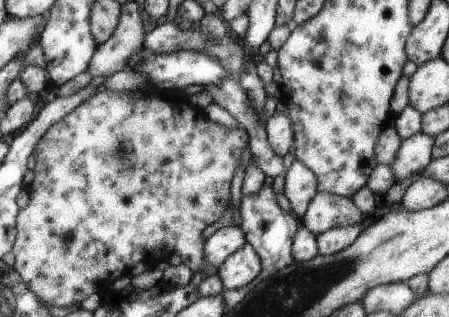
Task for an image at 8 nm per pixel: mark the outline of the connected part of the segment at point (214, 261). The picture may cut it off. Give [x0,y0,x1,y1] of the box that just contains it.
[203,226,246,268]

